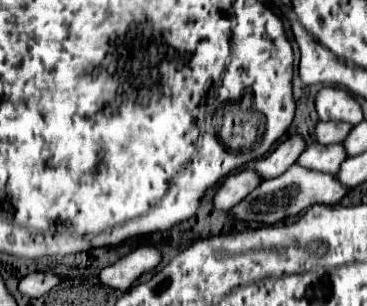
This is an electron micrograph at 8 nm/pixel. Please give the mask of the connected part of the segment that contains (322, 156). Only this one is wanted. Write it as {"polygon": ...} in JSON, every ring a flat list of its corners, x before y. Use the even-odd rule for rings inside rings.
{"polygon":[[309,143,303,153,299,155,297,163,305,169,321,171,321,173,337,173,341,161,345,159,345,149,343,145,319,145,319,143]]}

